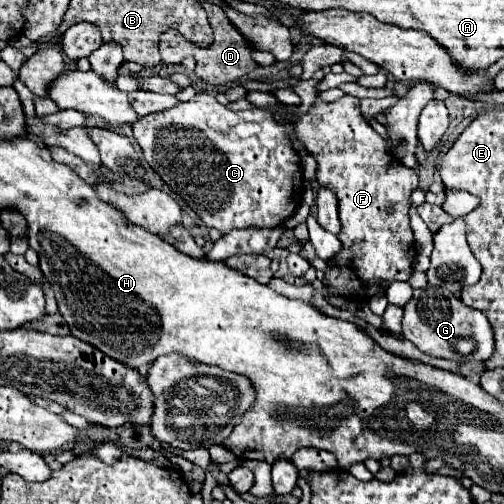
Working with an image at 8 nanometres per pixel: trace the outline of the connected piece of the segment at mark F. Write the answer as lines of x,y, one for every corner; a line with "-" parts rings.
249,92
247,100
263,110
271,110
277,122
291,122
299,142
305,146
307,154
311,154
317,160
317,182
321,186
329,186
335,190
339,198
339,220
341,220
341,234
339,240
343,242
341,254
329,262
329,272
325,274
325,284
331,286
329,292
337,296
345,296
355,302
367,302
371,296
385,294
387,286
395,280
407,280
413,272
413,258
415,258
415,246
413,246
413,232
409,228
409,200
411,192
417,188
417,176
411,168
397,164
387,140
377,134
371,124
361,116
359,110
359,98
345,96
337,102
321,102
317,100
309,106
307,112
299,112
299,106
287,106
281,104
271,92

